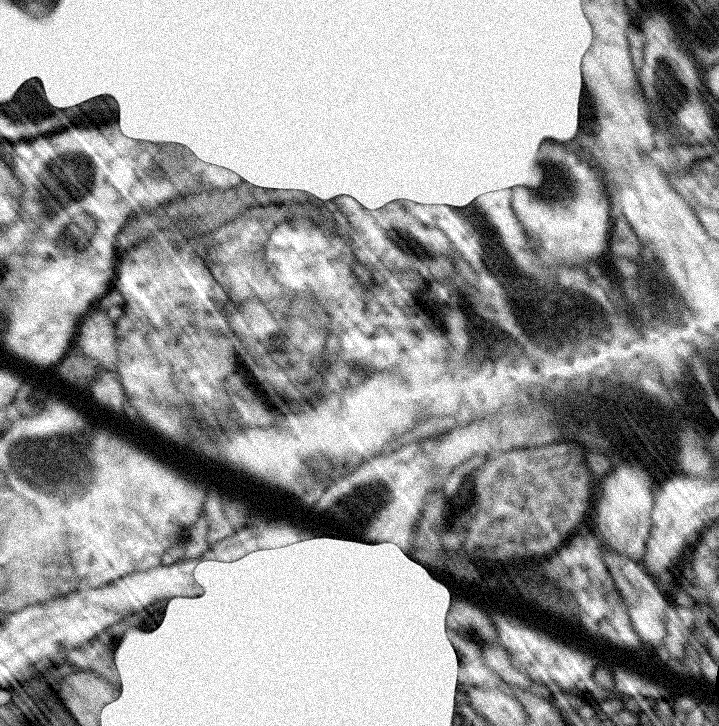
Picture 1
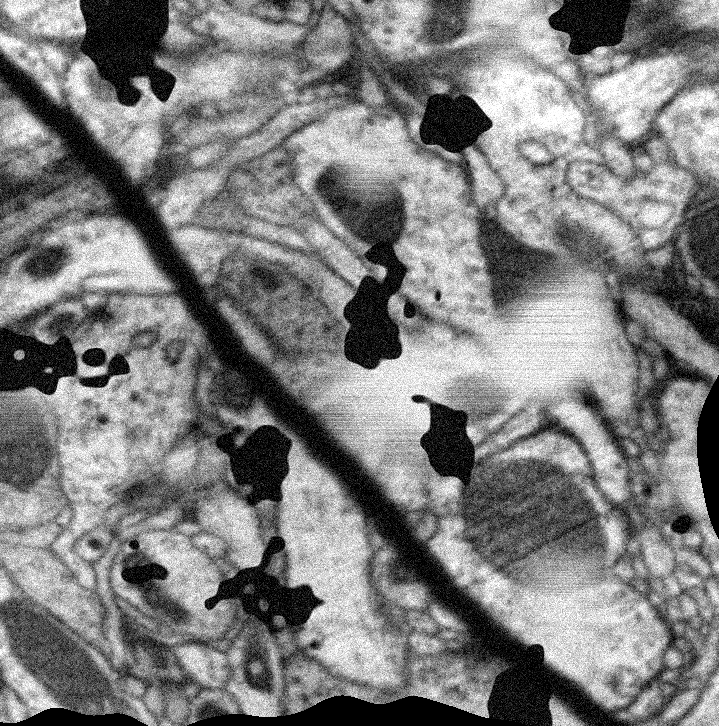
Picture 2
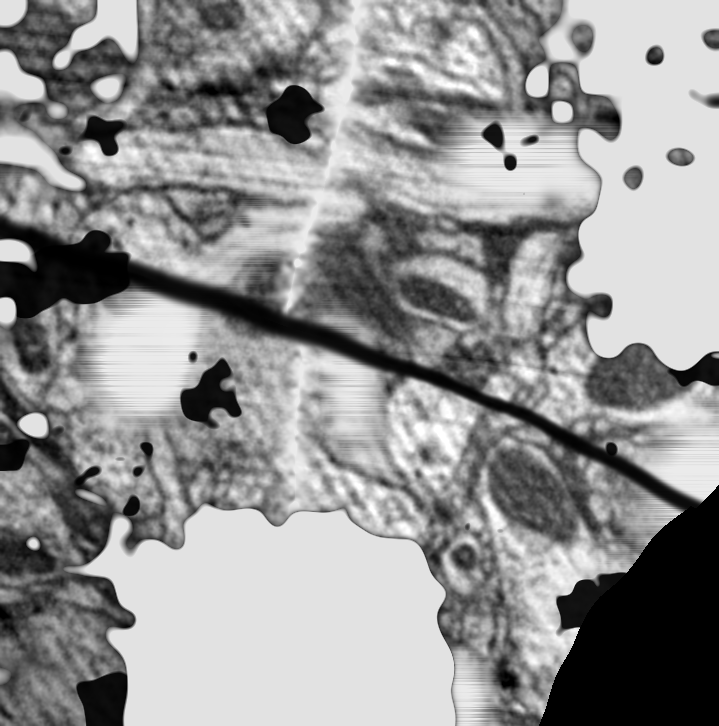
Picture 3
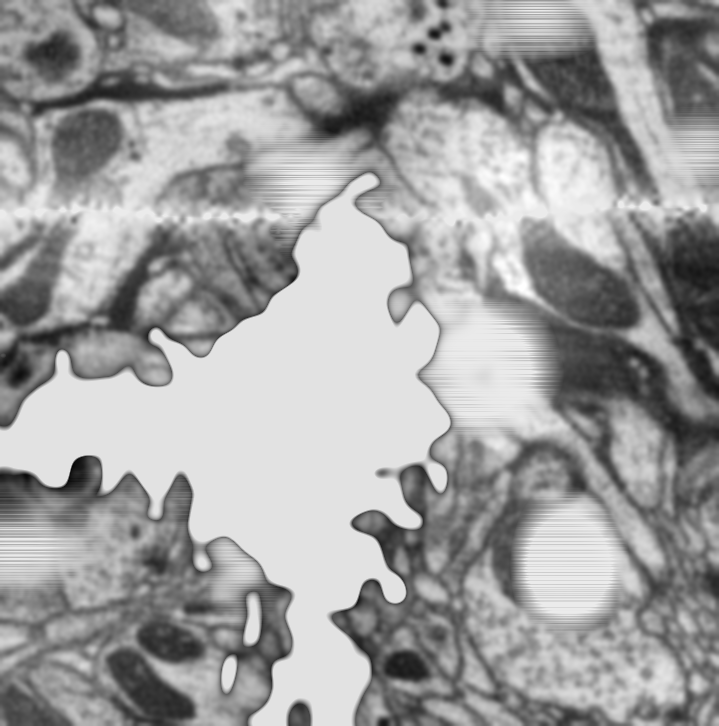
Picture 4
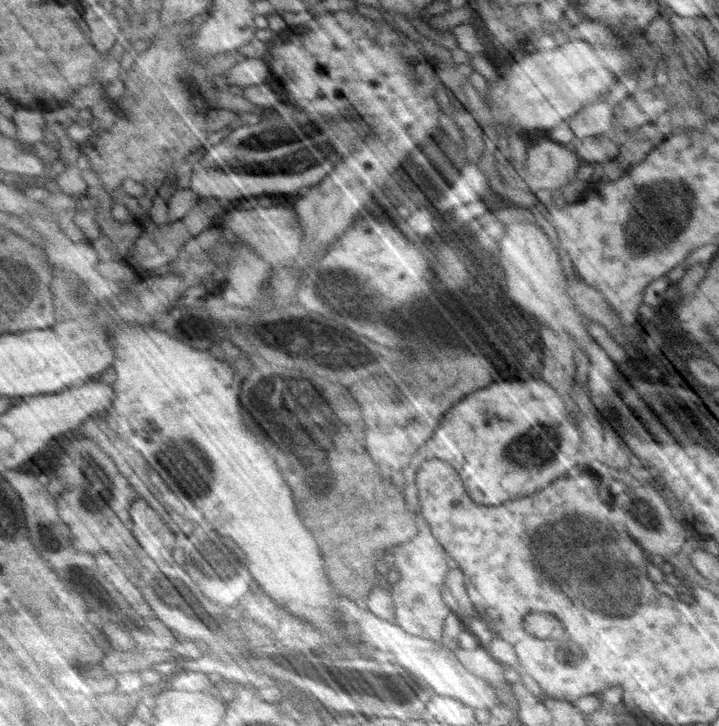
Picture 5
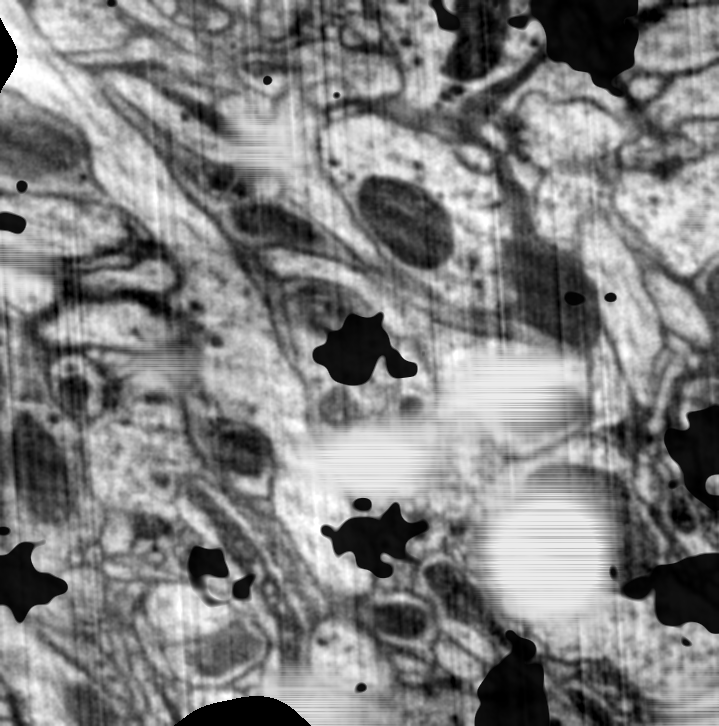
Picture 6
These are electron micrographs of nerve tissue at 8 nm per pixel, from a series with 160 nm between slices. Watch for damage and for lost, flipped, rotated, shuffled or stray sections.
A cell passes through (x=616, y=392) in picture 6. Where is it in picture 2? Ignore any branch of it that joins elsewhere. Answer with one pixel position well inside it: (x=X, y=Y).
(x=528, y=422)

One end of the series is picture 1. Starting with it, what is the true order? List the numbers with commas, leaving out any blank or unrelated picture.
1, 4, 2, 6, 5, 3

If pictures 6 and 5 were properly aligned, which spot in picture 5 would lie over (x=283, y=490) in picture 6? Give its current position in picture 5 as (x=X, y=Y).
(x=277, y=584)

